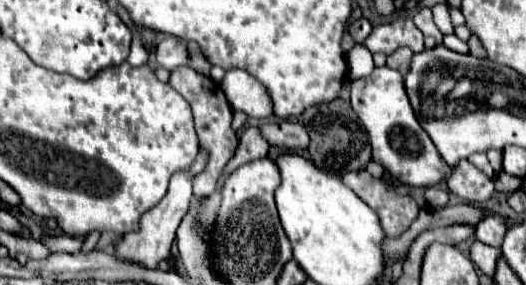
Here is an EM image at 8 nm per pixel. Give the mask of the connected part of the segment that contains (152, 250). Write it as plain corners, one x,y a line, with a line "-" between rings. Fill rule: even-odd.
199,149
199,155
195,159
195,163
191,165
191,169
183,171
183,173
175,173
169,181
169,189
167,195
159,201
159,205
155,205
153,209
149,209
143,219
141,219
141,229
137,233
127,233
123,235
123,239
115,245
115,257
121,261
131,261
137,265
145,265
147,269
157,269
159,261
167,259
171,253
171,245
175,241
175,231
181,223
181,217
187,213
189,209
189,201
193,199
193,191
191,191
191,177
195,173
199,173
205,167
207,161
207,153
203,149

